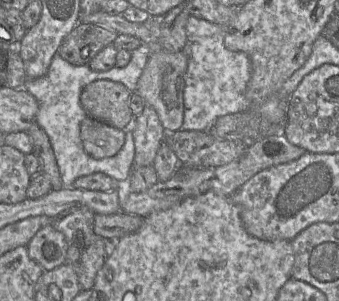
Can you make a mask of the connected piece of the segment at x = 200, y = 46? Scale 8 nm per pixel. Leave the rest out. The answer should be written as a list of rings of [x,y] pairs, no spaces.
[[[225,30],[210,37],[202,37],[187,45],[188,67],[185,74],[183,130],[209,130],[224,115],[247,111],[251,104],[246,96],[251,75],[249,57],[230,51],[224,45]]]

